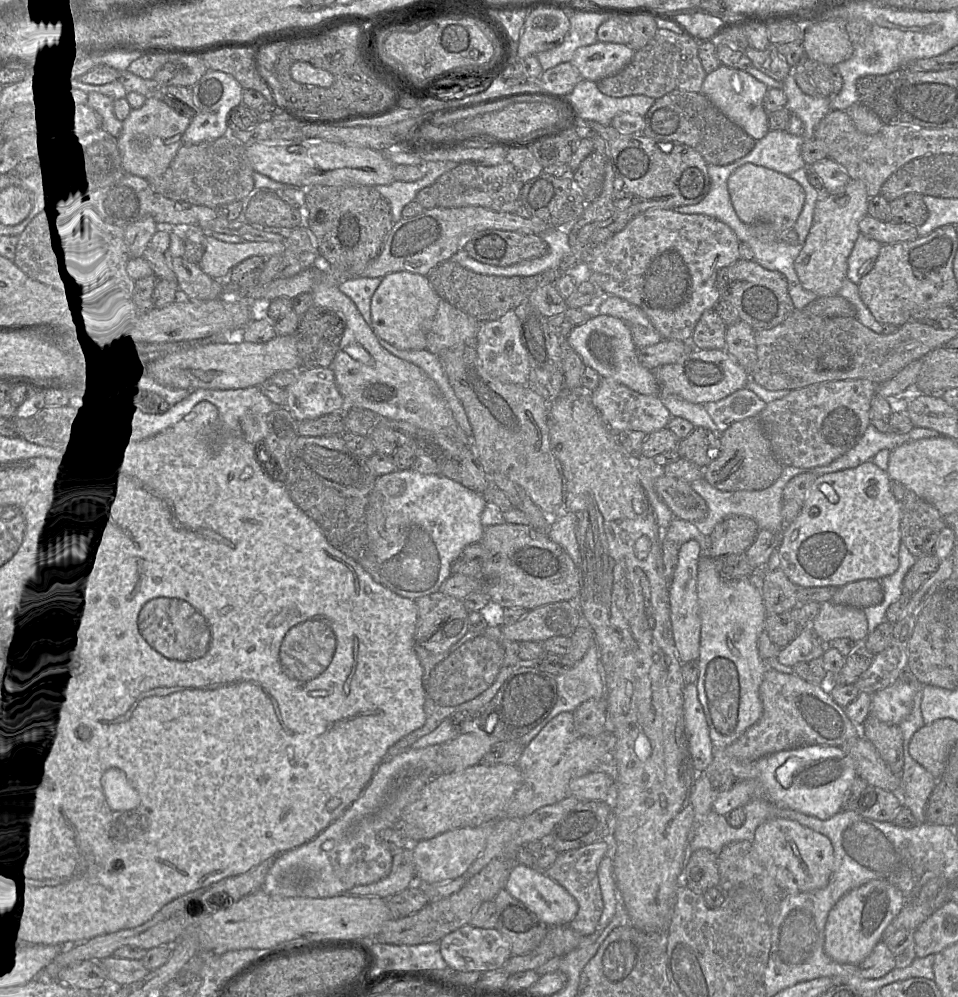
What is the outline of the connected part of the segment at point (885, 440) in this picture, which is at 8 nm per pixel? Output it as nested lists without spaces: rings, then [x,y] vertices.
[[[869,426],[859,442],[846,454],[828,465],[808,470],[813,473],[827,473],[855,468],[867,461],[872,461],[874,456],[883,449],[892,451],[907,442],[939,436],[937,431],[928,428],[914,427],[906,434],[895,434],[892,432],[881,433],[875,426]]]

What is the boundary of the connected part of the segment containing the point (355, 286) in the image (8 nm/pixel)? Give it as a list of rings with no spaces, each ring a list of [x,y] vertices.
[[[357,276],[348,278],[338,285],[339,290],[354,302],[369,326],[372,324],[371,298],[379,286],[381,279],[377,277]]]

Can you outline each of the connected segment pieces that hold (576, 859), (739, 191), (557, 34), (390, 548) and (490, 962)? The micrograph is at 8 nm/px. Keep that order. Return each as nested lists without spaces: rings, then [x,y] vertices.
[[[608,840],[582,846],[559,854],[545,874],[563,886],[577,901],[578,912],[569,926],[581,935],[589,935],[597,930],[603,912],[603,899],[598,879],[600,861],[609,851]]]
[[[751,163],[731,173],[728,191],[737,216],[746,224],[769,222],[782,229],[793,228],[805,202],[803,188],[790,176]]]
[[[538,8],[527,13],[521,29],[517,56],[524,59],[557,47],[563,42],[569,28],[568,12]]]
[[[414,469],[396,470],[388,474],[383,474],[377,477],[369,497],[366,520],[367,532],[370,539],[369,551],[358,561],[358,563],[376,582],[402,597],[415,601],[423,596],[439,591],[440,586],[453,574],[452,564],[461,555],[464,548],[479,542],[482,539],[485,528],[481,523],[481,515],[486,504],[487,502],[481,494],[441,474],[426,475],[415,471]]]
[[[466,924],[440,941],[440,951],[448,967],[460,972],[486,972],[502,968],[512,956],[509,941],[496,929],[483,929]]]

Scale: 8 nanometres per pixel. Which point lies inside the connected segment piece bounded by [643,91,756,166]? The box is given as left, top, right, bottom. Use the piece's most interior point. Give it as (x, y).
(690, 118)

